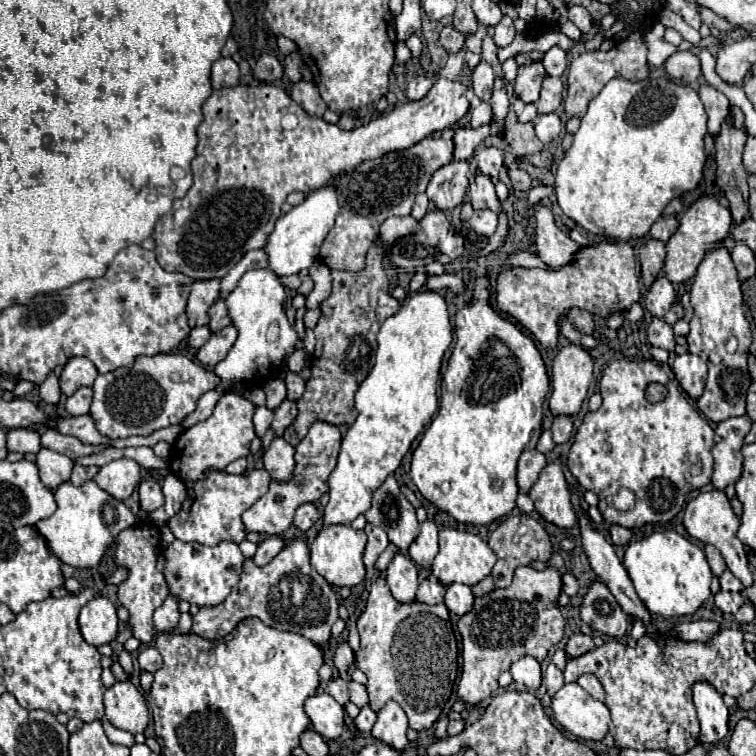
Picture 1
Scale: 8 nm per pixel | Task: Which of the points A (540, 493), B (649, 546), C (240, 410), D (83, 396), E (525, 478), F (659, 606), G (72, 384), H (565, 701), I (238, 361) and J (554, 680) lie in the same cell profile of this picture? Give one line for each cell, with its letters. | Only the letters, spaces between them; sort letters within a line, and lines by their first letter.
A
B F
C
D
E
G
H
I
J

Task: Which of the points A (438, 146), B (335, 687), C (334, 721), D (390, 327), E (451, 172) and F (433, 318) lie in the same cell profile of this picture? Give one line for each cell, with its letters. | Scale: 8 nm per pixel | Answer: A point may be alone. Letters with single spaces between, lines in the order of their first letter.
A
B
C
D F
E

